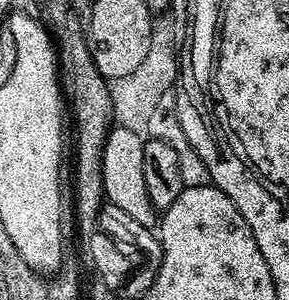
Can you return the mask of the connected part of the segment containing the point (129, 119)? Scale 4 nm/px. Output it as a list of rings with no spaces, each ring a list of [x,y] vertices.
[[[159,21],[152,29],[148,55],[134,72],[109,80],[114,123],[129,131],[144,133],[161,96],[178,81],[181,60],[177,58],[177,38],[167,22]]]

